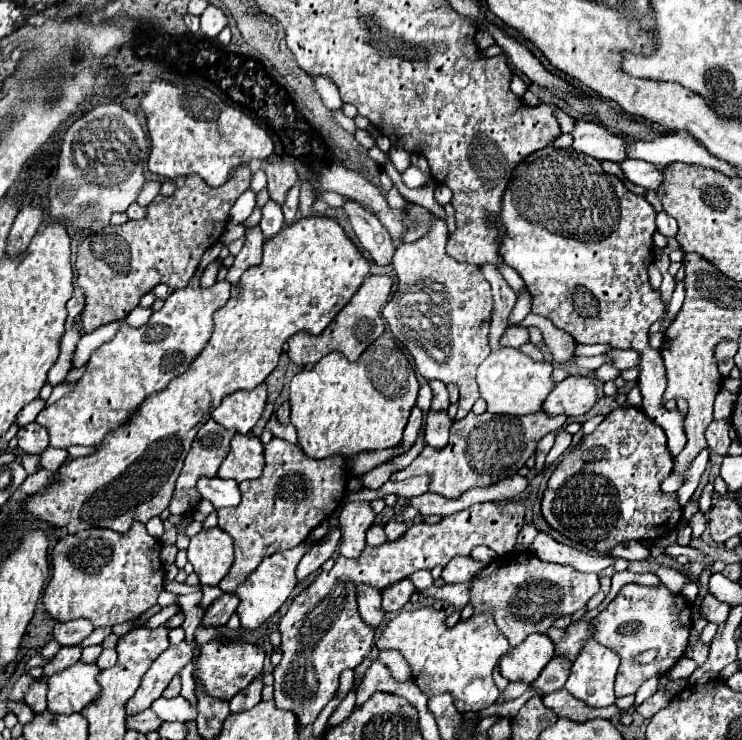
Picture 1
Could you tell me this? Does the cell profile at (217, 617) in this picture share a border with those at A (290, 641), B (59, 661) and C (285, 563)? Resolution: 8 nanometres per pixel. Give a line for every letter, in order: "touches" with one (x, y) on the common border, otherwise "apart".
A: apart
B: apart
C: touches (238, 601)

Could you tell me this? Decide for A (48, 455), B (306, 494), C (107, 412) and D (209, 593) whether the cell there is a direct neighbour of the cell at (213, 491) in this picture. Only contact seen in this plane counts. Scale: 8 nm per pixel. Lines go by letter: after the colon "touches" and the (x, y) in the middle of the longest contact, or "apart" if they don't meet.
A: apart
B: touches (237, 504)
C: apart
D: apart

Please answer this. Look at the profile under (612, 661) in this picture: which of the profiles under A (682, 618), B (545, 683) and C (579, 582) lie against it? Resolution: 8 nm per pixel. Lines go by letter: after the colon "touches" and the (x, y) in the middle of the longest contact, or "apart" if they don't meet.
A: touches (610, 650)
B: touches (567, 676)
C: apart

